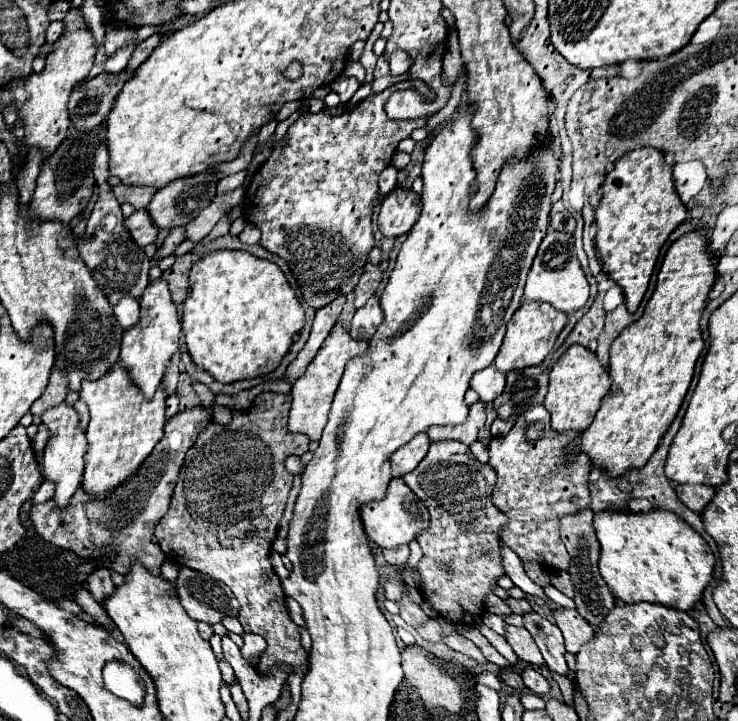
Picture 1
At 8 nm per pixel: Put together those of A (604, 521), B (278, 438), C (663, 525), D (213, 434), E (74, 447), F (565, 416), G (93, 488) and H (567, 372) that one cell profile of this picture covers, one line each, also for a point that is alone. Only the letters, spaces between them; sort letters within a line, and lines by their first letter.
A C
B D
E
F H
G

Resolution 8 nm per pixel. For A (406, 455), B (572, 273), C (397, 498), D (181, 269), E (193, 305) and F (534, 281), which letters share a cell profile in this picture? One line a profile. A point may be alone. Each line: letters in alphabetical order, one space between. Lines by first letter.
A
B F
C
D
E

